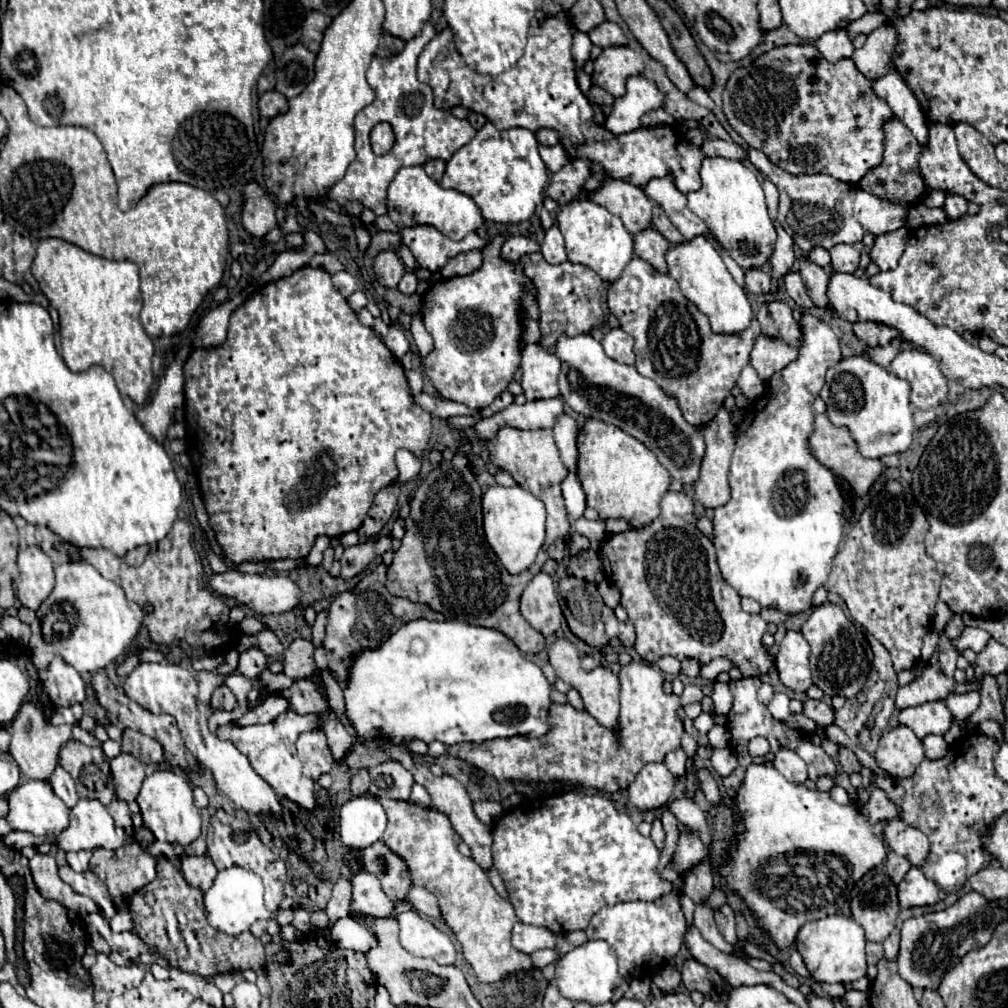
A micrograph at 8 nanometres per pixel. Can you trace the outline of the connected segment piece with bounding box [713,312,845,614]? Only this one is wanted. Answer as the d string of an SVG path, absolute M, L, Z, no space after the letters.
M807 312L801 316L799 328L803 338L801 356L767 382L763 408L757 412L749 426L743 426L743 430L737 432L737 446L729 474L731 500L717 508L713 518L713 544L723 578L741 596L749 596L763 608L777 608L785 614L799 614L811 608L815 590L827 580L831 572L845 524L843 498L837 488L837 480L833 472L825 468L809 450L809 436L813 434L815 420L811 404L825 384L827 368L841 360L839 338L825 322Z

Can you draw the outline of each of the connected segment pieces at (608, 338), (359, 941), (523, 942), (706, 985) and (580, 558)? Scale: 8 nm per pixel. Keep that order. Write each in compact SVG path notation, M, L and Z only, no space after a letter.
M613 328L605 334L601 340L603 350L609 358L617 360L619 364L635 364L635 352L633 352L633 338L623 332L621 328Z
M351 916L337 920L331 928L331 936L337 948L351 948L355 952L367 952L377 944L375 936L365 926L351 926Z
M517 922L513 926L513 946L525 954L531 954L541 948L553 948L555 938L557 936L549 928L529 926L523 922Z
M693 958L685 960L683 970L681 970L681 976L683 976L683 984L685 984L685 988L689 992L699 990L703 994L709 994L709 990L713 988L709 968L705 968L705 964L701 964L701 962L693 960Z
M583 550L577 556L571 556L569 572L575 578L589 580L589 582L595 582L595 584L599 584L605 578L603 568L601 568L601 558L595 550Z

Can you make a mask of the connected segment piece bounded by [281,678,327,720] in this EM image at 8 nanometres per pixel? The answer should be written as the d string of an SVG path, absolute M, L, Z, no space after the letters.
M309 678L295 680L289 690L281 692L281 696L289 698L291 710L295 710L297 714L315 712L321 716L321 720L327 720L327 702L321 698L321 694Z

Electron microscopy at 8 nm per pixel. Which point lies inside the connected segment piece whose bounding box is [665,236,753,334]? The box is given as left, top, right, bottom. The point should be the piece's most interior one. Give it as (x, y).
(696, 265)

